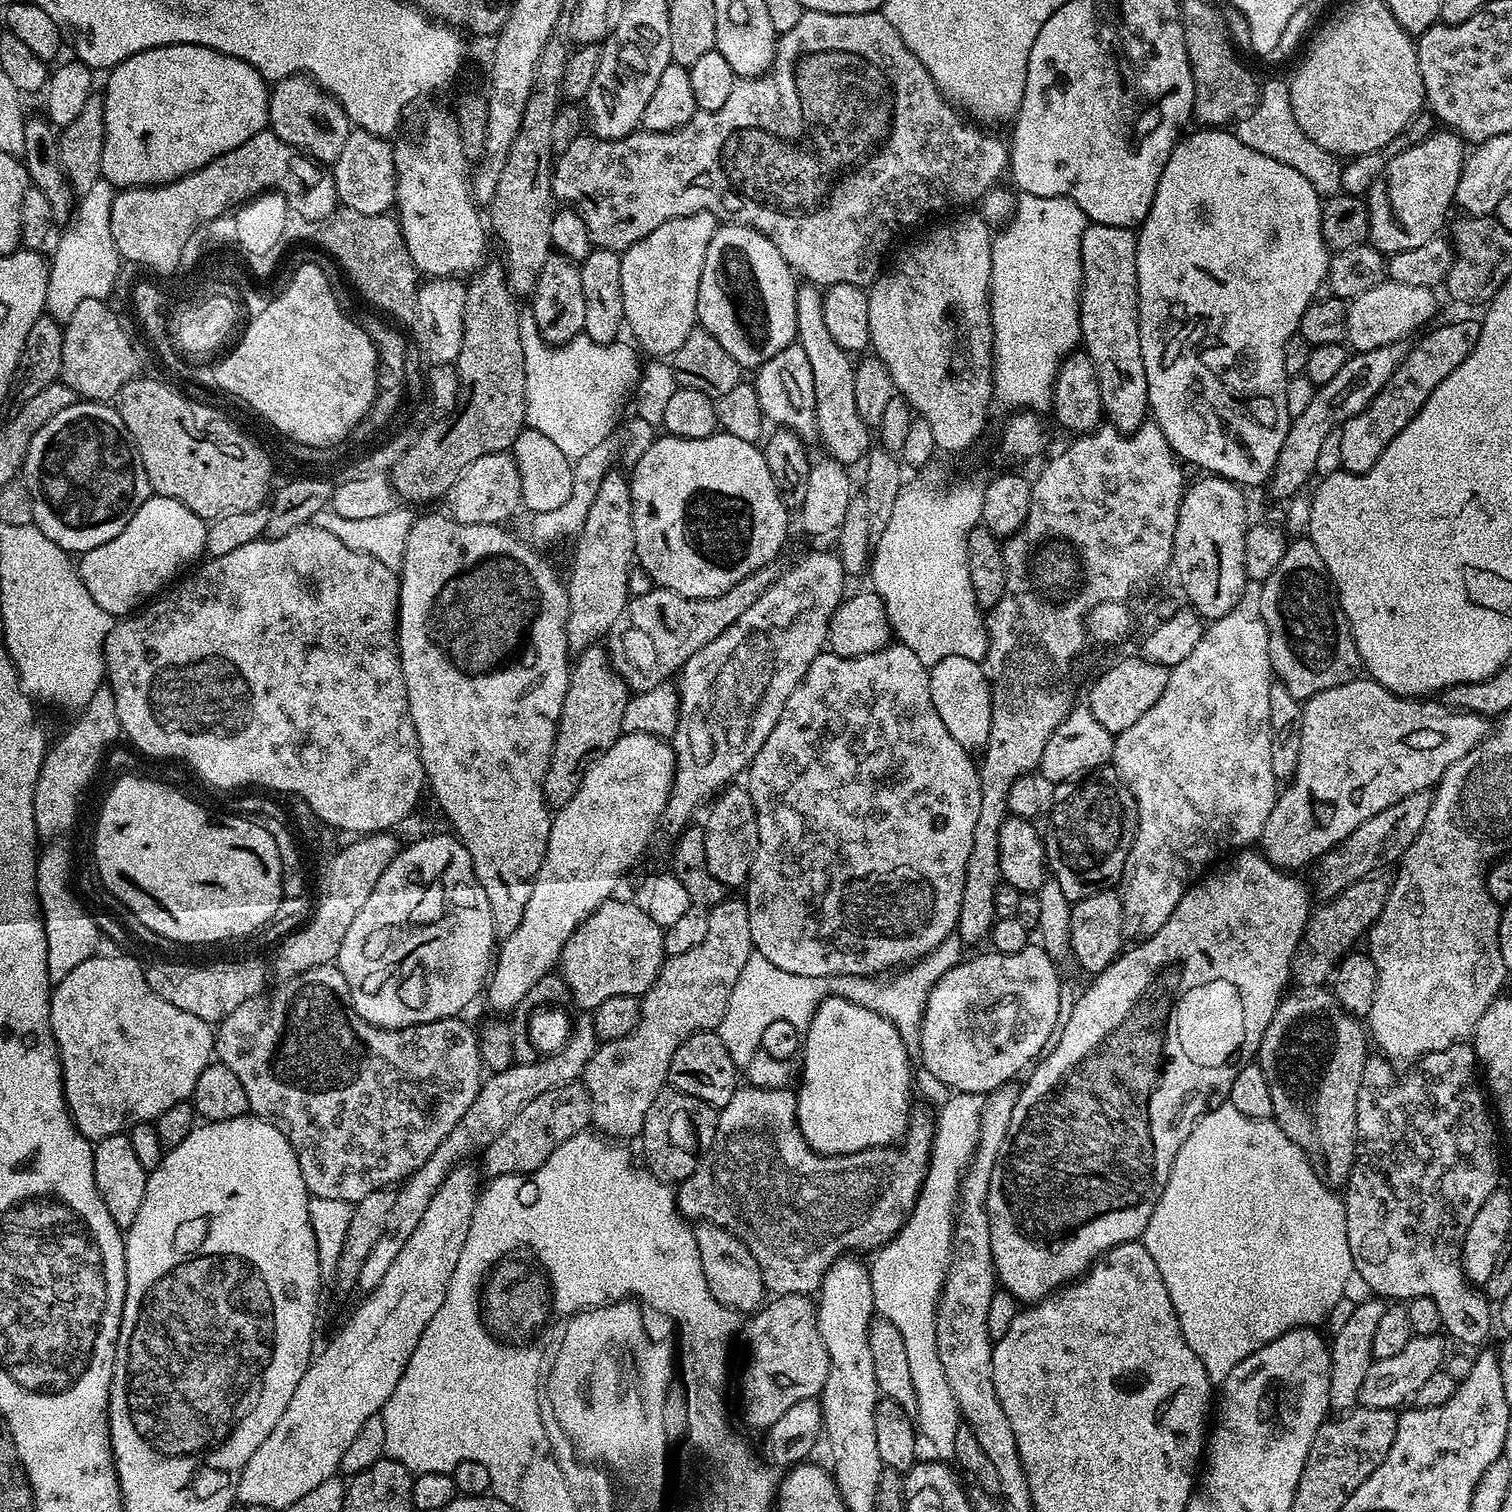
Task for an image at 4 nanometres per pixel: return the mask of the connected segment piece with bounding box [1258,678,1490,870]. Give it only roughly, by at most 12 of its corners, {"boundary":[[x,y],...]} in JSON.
{"boundary":[[1371,678],[1302,704],[1258,841],[1298,870],[1427,792],[1489,717]]}

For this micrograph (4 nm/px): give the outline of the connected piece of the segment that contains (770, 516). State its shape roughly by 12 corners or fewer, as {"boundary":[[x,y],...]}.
{"boundary":[[657,438],[631,465],[635,563],[714,598],[790,510],[756,444]]}

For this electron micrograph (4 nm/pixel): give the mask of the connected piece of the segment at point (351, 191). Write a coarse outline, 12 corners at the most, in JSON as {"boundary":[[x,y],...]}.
{"boundary":[[356,128],[332,177],[343,207],[396,203],[393,145]]}

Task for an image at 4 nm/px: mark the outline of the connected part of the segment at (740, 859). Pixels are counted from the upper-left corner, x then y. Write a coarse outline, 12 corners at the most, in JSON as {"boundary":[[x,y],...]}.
{"boundary":[[747,787],[711,801],[704,867],[743,889],[758,850],[758,818]]}

